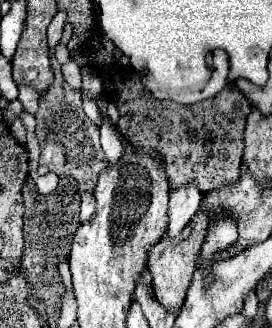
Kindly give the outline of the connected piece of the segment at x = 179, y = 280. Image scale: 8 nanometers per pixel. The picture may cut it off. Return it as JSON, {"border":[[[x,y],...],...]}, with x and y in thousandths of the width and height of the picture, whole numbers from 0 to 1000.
{"border":[[[739,640],[732,652],[710,659],[710,671],[688,683],[688,695],[665,720],[651,720],[651,726],[599,720],[592,738],[577,738],[548,768],[548,829],[563,841],[555,872],[570,890],[570,909],[585,927],[599,927],[629,951],[658,951],[658,939],[680,921],[680,896],[688,896],[688,878],[702,866],[732,768],[739,768],[739,750],[754,738],[754,720],[761,720],[761,677],[768,671],[754,659],[754,640]]]}

